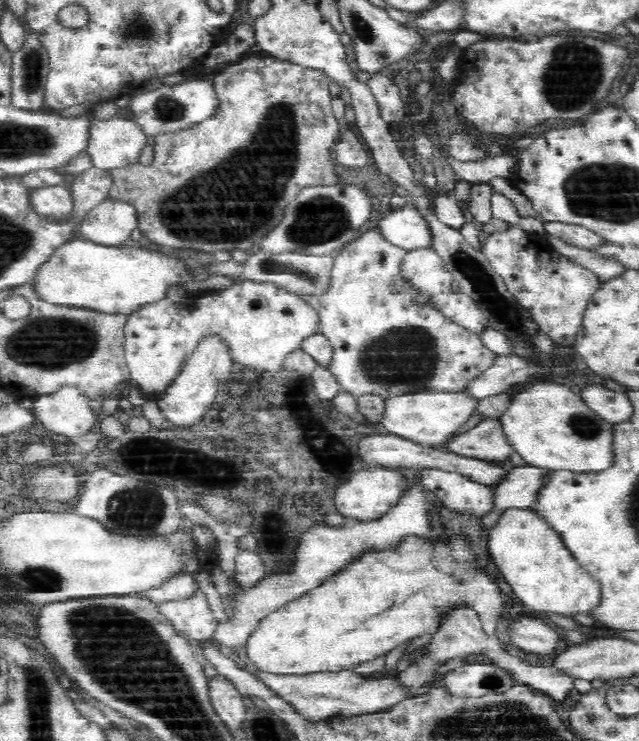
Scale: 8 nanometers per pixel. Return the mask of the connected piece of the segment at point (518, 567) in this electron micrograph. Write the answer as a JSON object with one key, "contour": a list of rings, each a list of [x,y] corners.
{"contour":[[[534,508],[506,510],[488,538],[490,555],[512,594],[521,604],[541,614],[587,612],[600,600],[601,586],[568,550],[562,535]]]}

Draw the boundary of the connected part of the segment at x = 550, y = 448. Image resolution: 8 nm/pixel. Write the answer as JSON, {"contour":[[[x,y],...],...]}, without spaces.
{"contour":[[[556,382],[534,384],[512,402],[502,416],[502,427],[508,442],[531,466],[553,471],[577,473],[604,472],[618,460],[616,454],[616,424],[596,413],[581,394],[574,394]]]}

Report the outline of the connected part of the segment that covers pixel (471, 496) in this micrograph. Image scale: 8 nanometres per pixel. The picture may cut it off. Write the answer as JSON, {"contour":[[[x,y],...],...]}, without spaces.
{"contour":[[[424,467],[420,472],[421,485],[433,498],[460,511],[485,515],[491,509],[492,490],[472,482],[460,474]]]}

